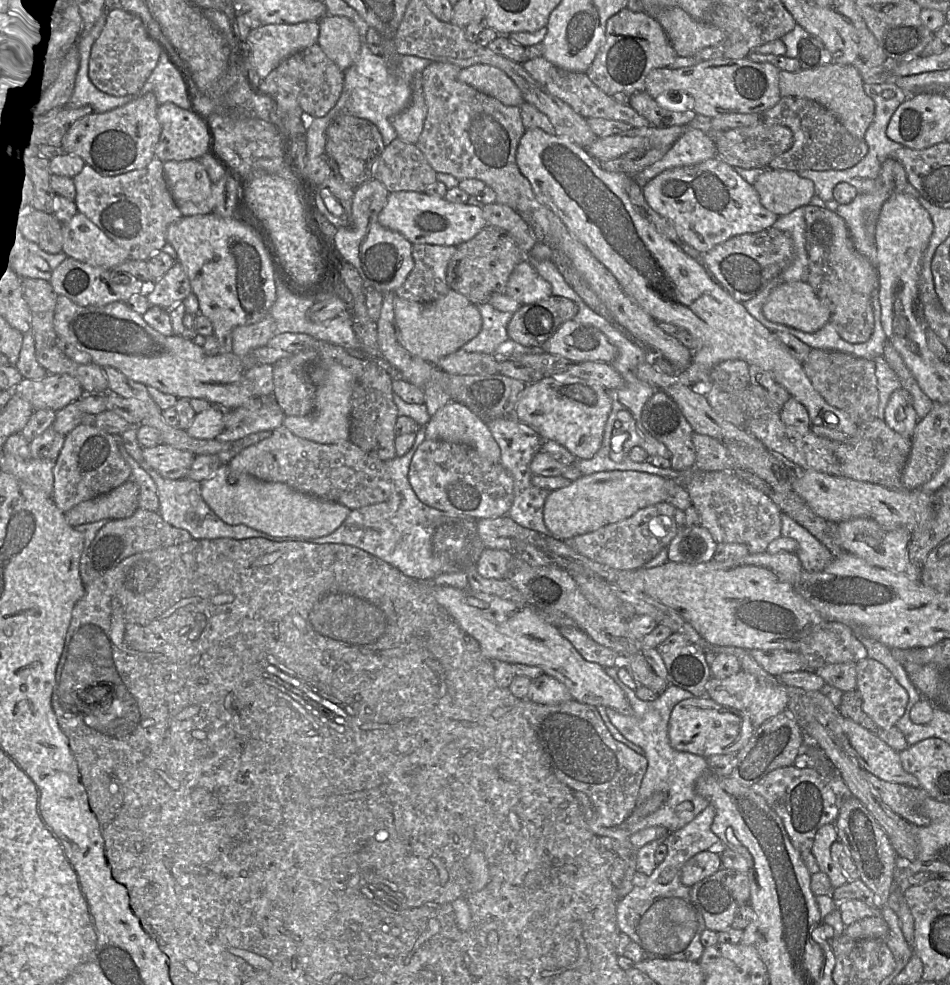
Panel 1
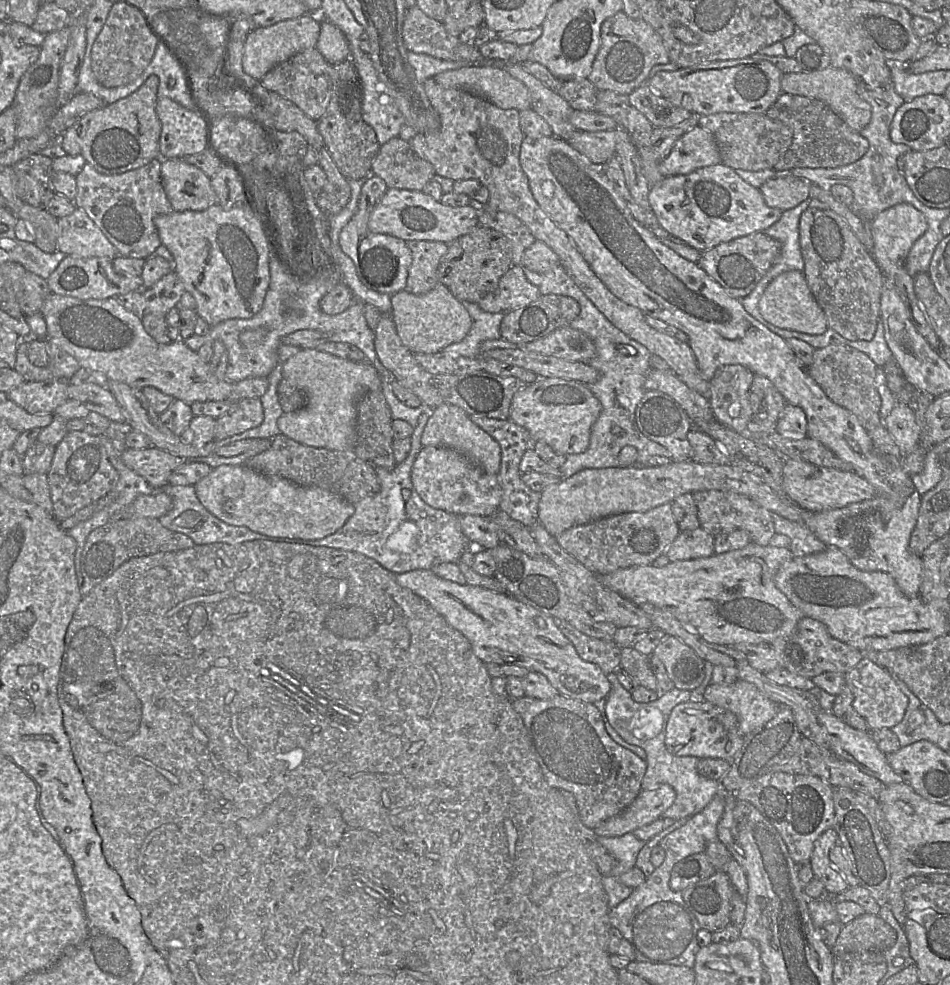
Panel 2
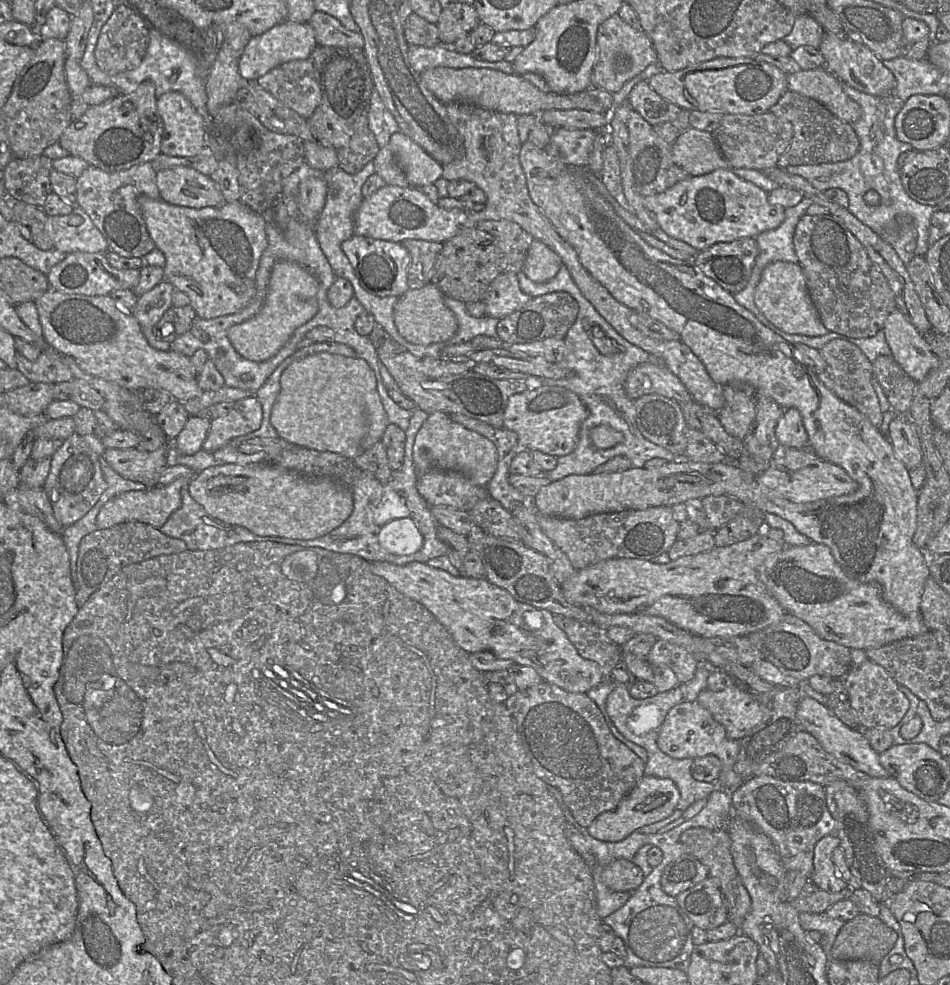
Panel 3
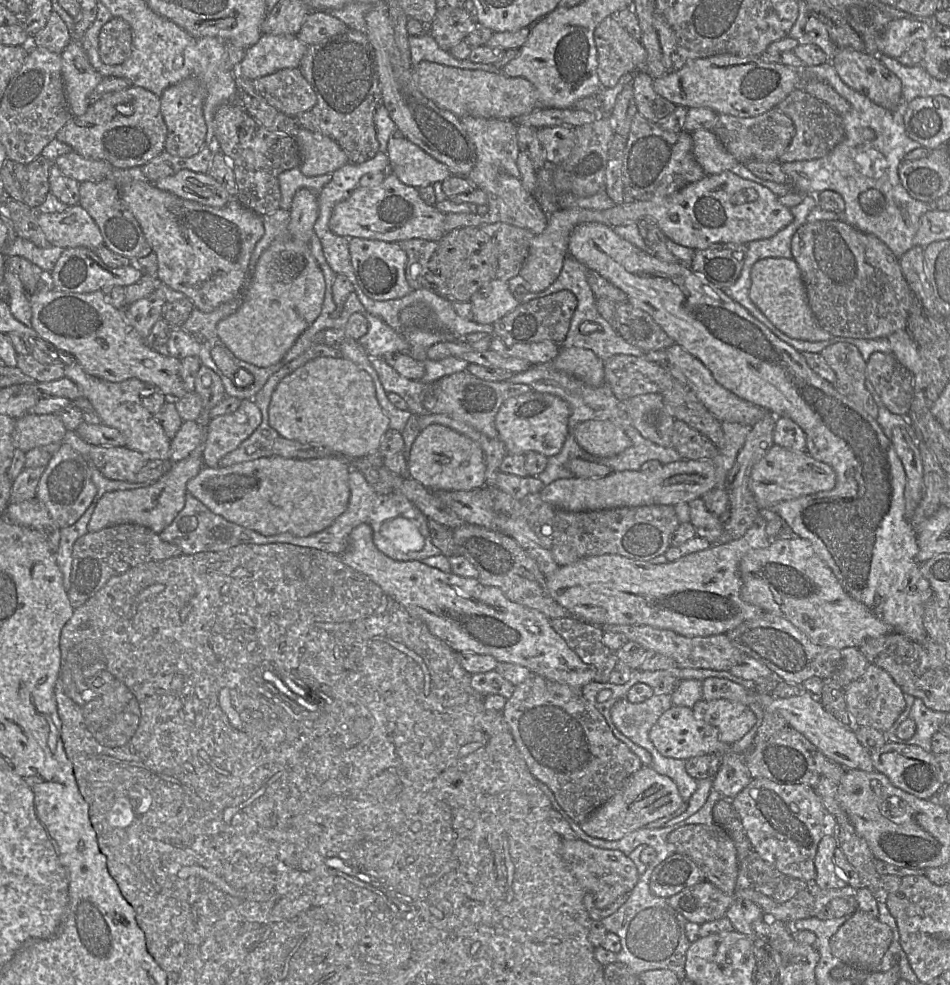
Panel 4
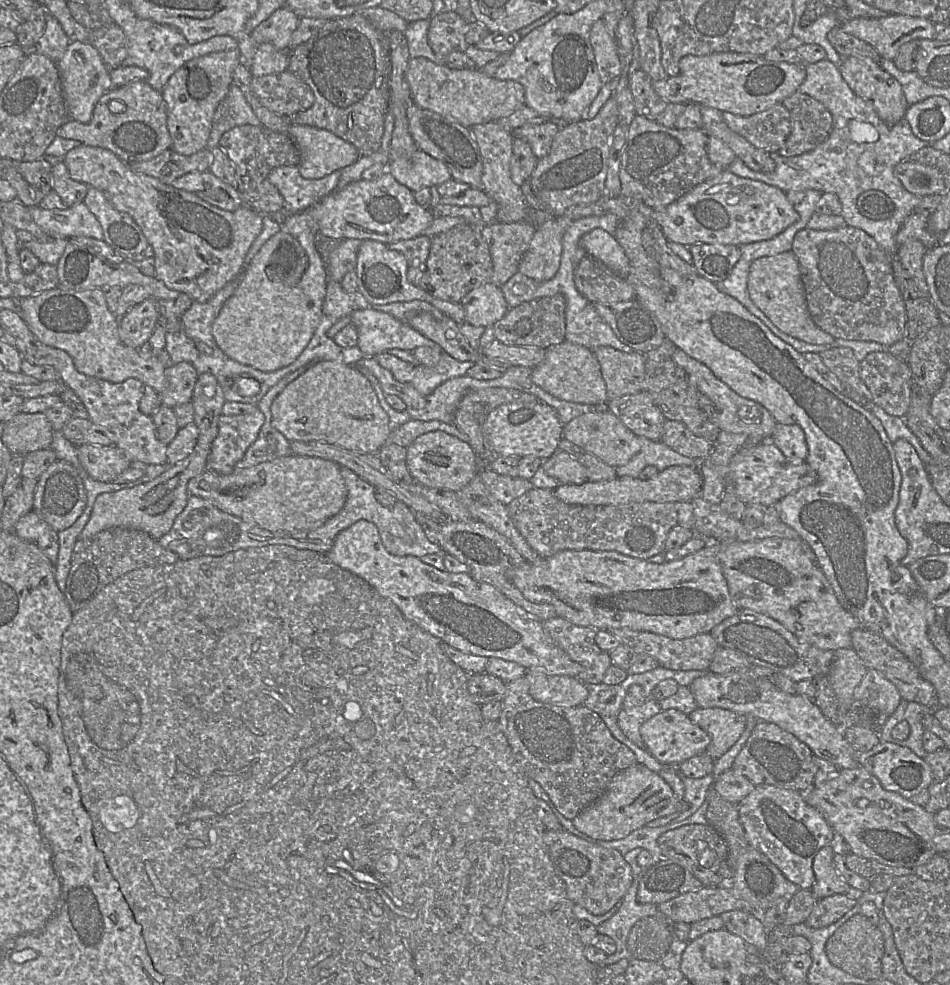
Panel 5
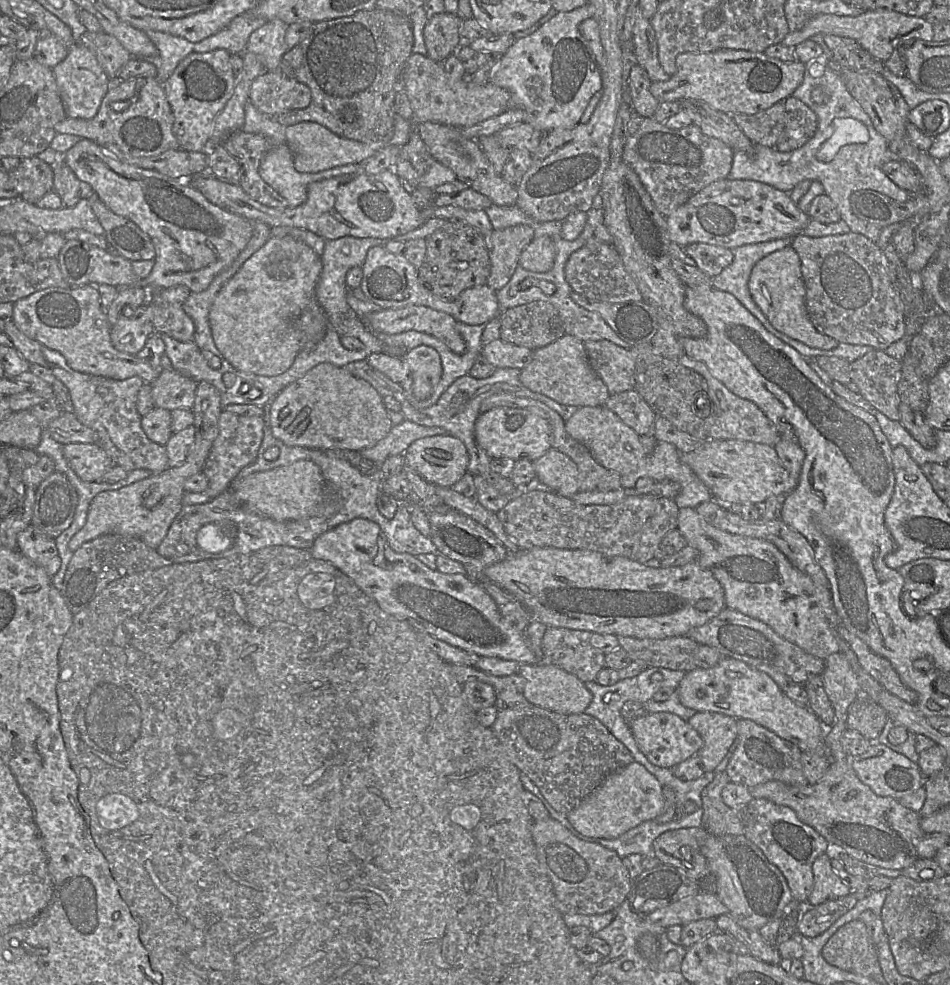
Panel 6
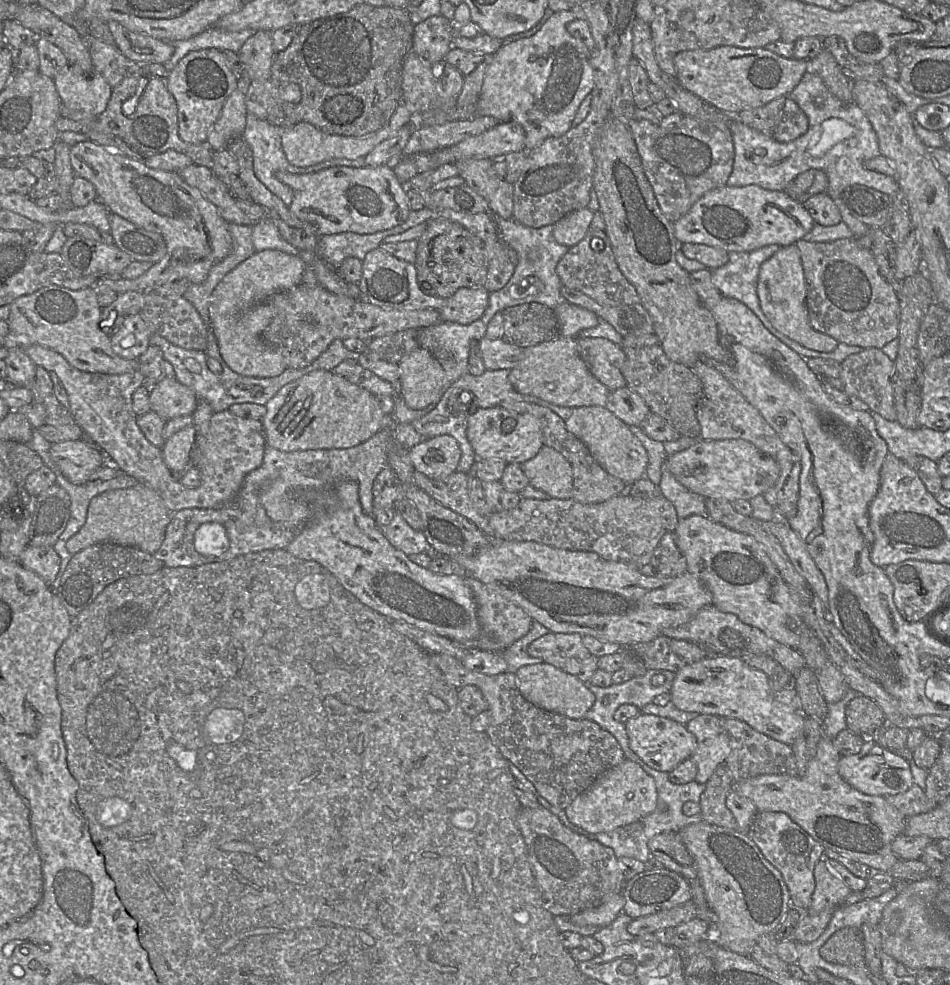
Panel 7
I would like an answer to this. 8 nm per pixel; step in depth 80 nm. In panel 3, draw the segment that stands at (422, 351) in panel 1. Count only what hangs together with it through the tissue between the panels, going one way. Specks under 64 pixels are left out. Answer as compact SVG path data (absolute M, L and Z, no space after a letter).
M433 283L420 289L408 289L393 308L394 322L399 334L410 343L429 345L448 341L457 331L458 324L453 312L444 303L444 294Z

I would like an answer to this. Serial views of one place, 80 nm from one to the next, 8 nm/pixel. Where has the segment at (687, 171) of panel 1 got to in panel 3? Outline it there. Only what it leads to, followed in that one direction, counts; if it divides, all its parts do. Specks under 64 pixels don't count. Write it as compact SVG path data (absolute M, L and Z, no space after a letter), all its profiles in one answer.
M719 168L700 176L689 176L662 193L644 198L644 206L655 213L659 227L670 237L702 251L715 243L731 242L740 238L757 237L762 232L777 228L785 219L785 208L771 205L768 193L741 179L731 168Z

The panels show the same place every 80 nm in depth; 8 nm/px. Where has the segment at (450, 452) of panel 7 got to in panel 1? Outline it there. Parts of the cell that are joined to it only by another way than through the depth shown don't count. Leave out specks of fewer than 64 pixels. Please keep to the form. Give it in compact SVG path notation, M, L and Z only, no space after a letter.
M450 401L432 415L425 425L425 439L467 444L488 461L500 462L500 447L485 421L462 403Z

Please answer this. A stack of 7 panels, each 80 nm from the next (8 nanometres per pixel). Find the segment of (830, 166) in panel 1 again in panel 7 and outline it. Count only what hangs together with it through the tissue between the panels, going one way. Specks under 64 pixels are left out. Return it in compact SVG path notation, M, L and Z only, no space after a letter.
M786 97L780 119L773 131L777 142L787 143L797 139L808 130L808 118L791 98Z

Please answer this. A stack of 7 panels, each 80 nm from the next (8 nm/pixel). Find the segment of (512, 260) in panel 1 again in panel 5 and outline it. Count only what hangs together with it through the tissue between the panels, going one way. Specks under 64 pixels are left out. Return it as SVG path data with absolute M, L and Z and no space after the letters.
M460 224L431 238L425 269L413 283L432 296L449 302L460 302L474 288L490 281L493 271L488 245L480 228Z

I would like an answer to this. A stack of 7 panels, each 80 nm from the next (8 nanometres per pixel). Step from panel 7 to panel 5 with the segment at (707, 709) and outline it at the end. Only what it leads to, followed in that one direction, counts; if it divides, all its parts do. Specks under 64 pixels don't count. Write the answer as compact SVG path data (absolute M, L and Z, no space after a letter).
M750 671L729 675L706 673L696 678L689 688L700 708L724 708L738 714L750 714L759 721L771 722L805 743L814 755L839 769L859 767L857 755L843 735L842 728L826 718L813 699L800 694L787 694L769 679L752 676Z

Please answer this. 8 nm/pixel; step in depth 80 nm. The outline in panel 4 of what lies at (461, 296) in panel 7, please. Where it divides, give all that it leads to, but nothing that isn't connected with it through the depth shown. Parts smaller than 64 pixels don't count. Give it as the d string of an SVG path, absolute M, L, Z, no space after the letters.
M498 278L477 290L469 302L472 306L472 320L492 325L520 304L511 293L507 281Z

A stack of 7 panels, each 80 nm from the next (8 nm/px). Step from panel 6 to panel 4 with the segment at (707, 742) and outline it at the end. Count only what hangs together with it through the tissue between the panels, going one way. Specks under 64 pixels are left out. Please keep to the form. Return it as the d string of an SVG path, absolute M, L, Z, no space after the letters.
M701 699L692 710L697 718L716 727L719 740L728 745L740 740L756 724L756 716L748 706L727 699Z

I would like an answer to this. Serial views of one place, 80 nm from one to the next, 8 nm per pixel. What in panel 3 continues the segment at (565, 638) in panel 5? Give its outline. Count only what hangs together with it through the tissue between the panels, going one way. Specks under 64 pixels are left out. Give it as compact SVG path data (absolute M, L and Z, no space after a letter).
M554 616L554 621L567 635L578 654L596 662L604 679L609 680L612 670L622 659L622 650L607 636L607 630L593 622L582 623L564 616Z

